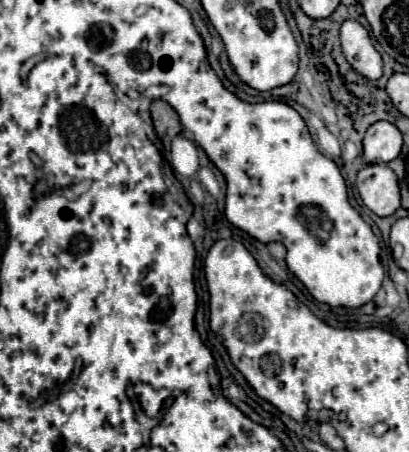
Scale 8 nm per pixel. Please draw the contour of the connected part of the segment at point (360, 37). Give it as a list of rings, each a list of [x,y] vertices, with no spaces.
[[[346,19],[340,27],[340,43],[346,61],[364,77],[382,77],[382,57],[374,49],[368,31],[354,19]]]

